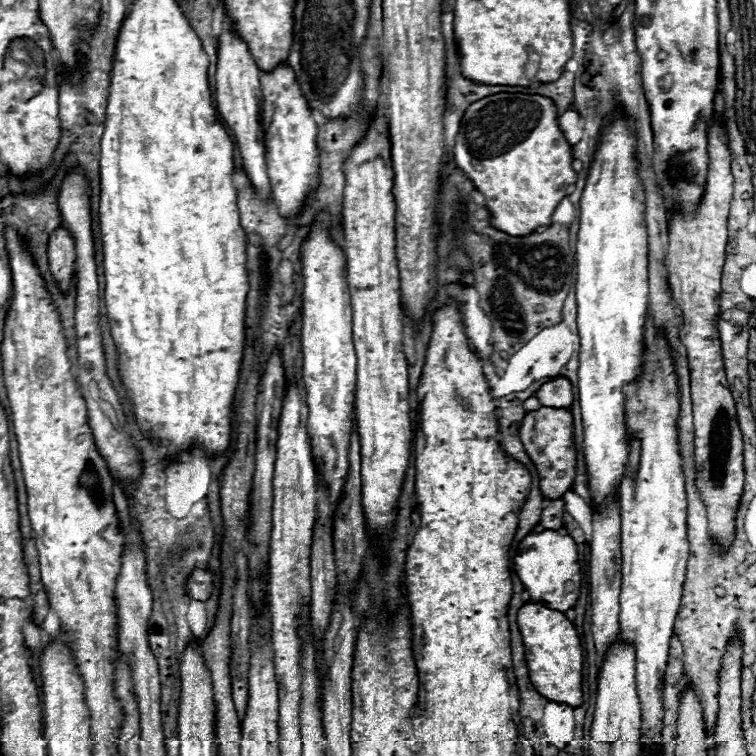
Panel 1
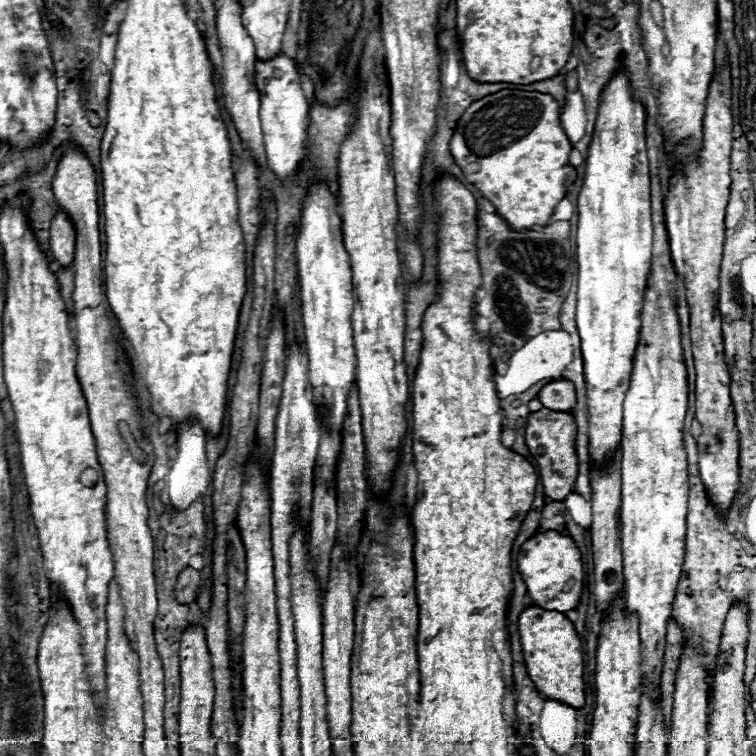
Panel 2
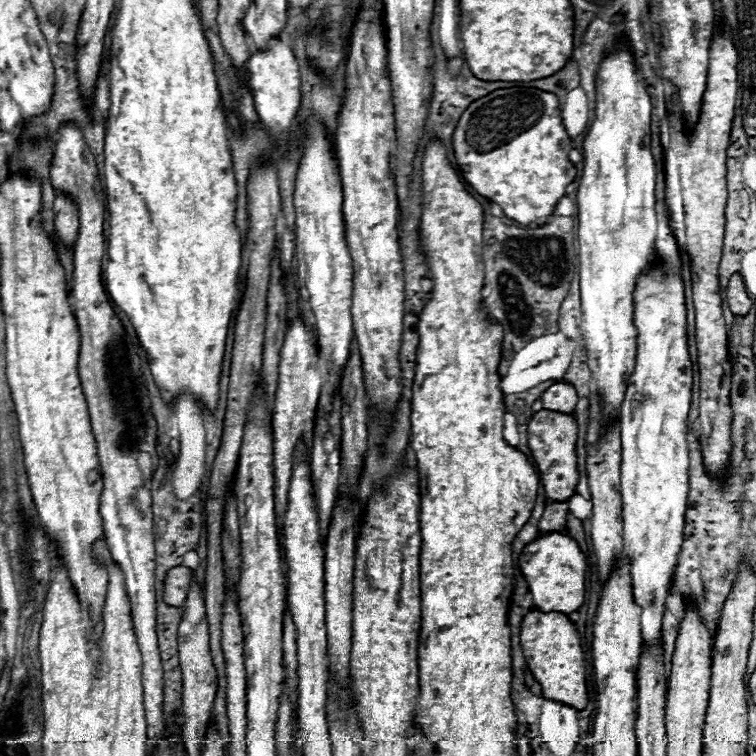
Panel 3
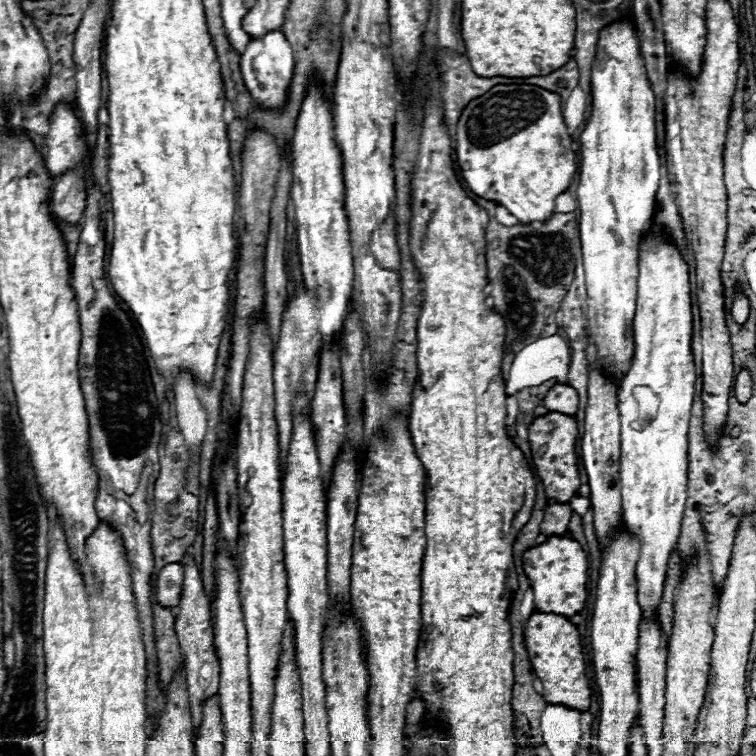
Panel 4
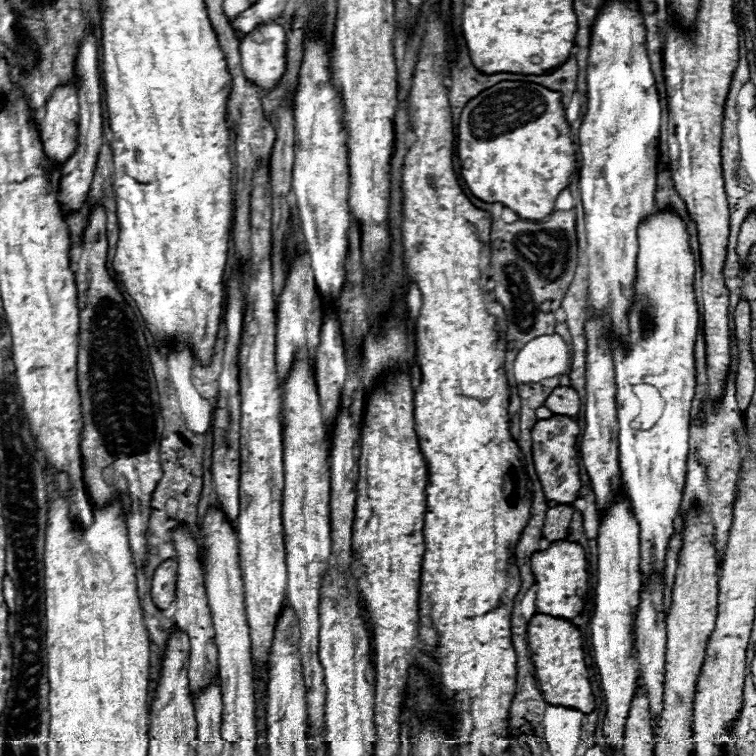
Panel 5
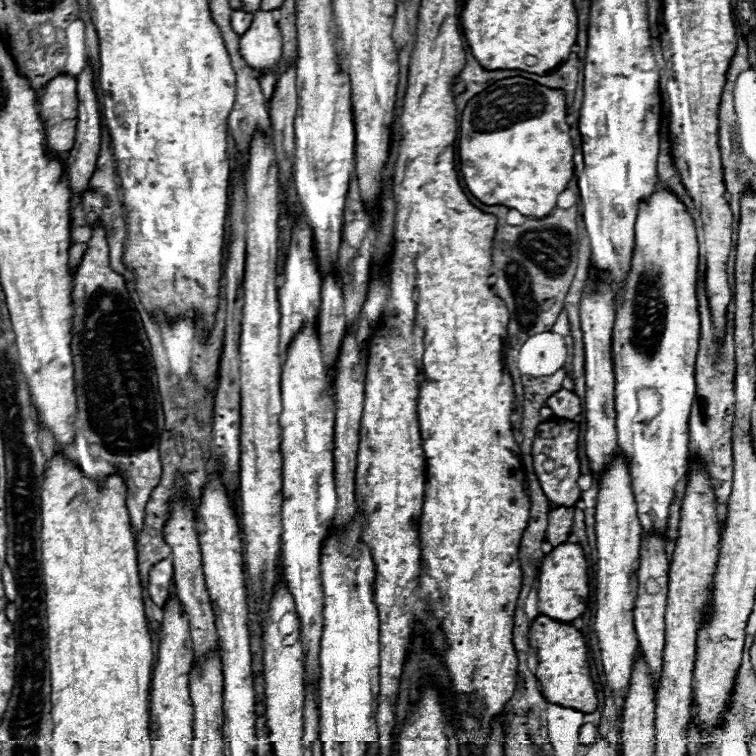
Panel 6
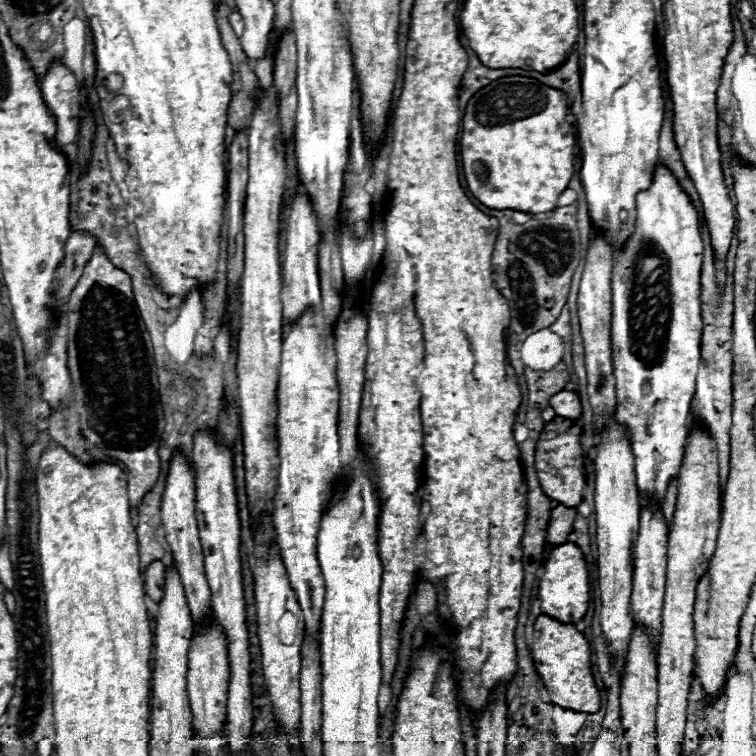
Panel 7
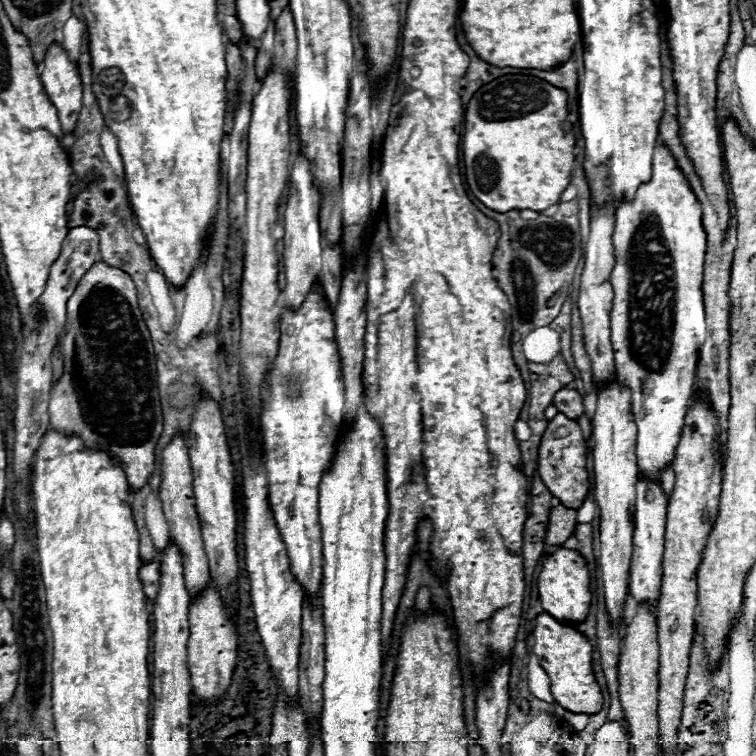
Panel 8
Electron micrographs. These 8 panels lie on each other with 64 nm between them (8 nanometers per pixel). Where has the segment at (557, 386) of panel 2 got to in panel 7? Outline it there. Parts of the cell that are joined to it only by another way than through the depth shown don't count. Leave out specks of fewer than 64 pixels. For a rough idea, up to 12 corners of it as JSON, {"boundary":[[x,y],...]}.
{"boundary":[[560,390],[550,398],[556,416],[578,418],[580,396]]}

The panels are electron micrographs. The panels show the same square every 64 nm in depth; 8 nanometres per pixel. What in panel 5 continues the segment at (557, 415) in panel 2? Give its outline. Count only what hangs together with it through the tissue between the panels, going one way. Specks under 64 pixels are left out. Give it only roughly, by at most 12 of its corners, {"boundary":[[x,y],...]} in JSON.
{"boundary":[[552,414],[532,428],[532,458],[548,500],[580,496],[580,428]]}

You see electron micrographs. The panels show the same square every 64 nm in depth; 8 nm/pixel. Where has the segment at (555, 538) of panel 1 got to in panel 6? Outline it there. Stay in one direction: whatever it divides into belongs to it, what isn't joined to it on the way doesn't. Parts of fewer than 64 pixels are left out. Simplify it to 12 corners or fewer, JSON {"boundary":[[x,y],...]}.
{"boundary":[[564,542],[540,560],[540,614],[572,622],[586,610],[588,562]]}

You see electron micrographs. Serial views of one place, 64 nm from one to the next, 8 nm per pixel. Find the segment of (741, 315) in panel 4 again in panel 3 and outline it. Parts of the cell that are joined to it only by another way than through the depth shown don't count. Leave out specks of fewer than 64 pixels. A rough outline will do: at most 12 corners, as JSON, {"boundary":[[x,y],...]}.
{"boundary":[[738,273],[730,277],[727,302],[734,314],[753,305]]}

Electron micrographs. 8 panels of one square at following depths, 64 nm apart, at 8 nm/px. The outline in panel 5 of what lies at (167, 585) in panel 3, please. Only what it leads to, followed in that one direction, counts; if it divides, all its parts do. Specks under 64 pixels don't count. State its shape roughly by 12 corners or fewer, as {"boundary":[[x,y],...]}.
{"boundary":[[176,560],[154,572],[150,592],[162,610],[176,598]]}

